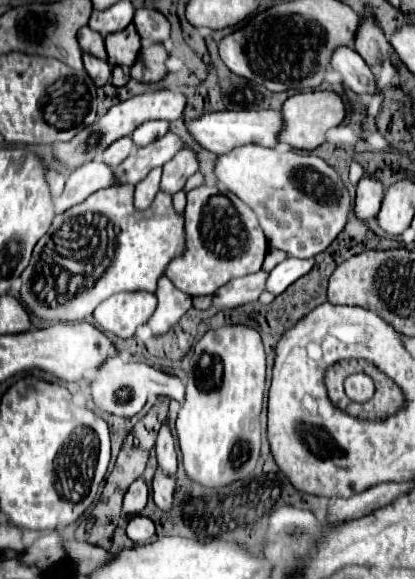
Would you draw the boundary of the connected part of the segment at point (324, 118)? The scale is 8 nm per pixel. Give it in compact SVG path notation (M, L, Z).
M311 91L311 93L297 93L289 97L281 107L283 127L279 133L279 143L287 143L295 149L315 149L325 141L325 133L331 127L337 127L345 117L345 107L339 95L329 91Z

